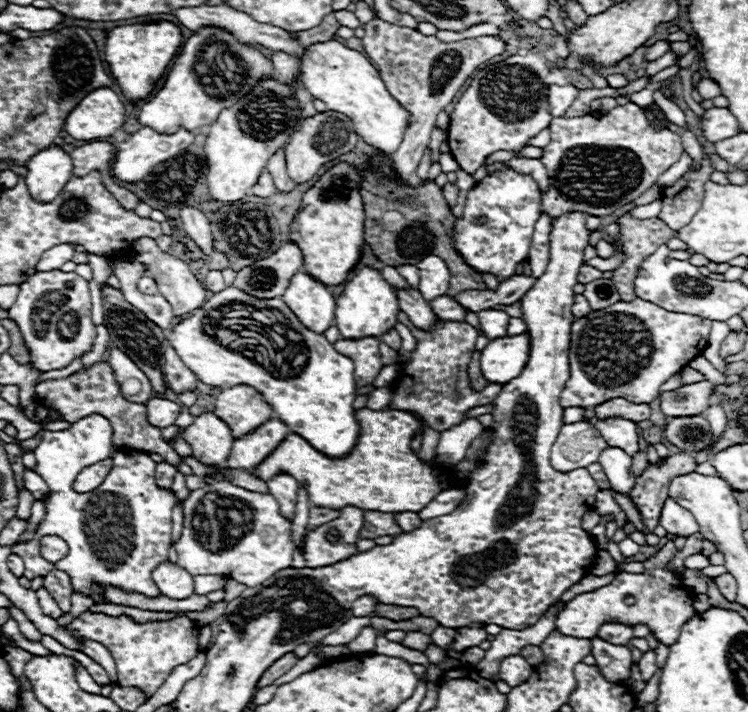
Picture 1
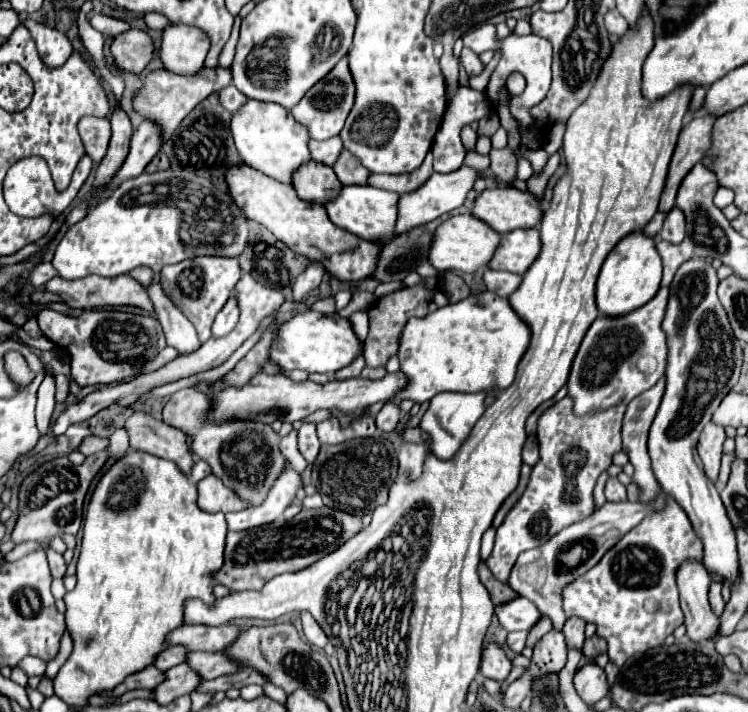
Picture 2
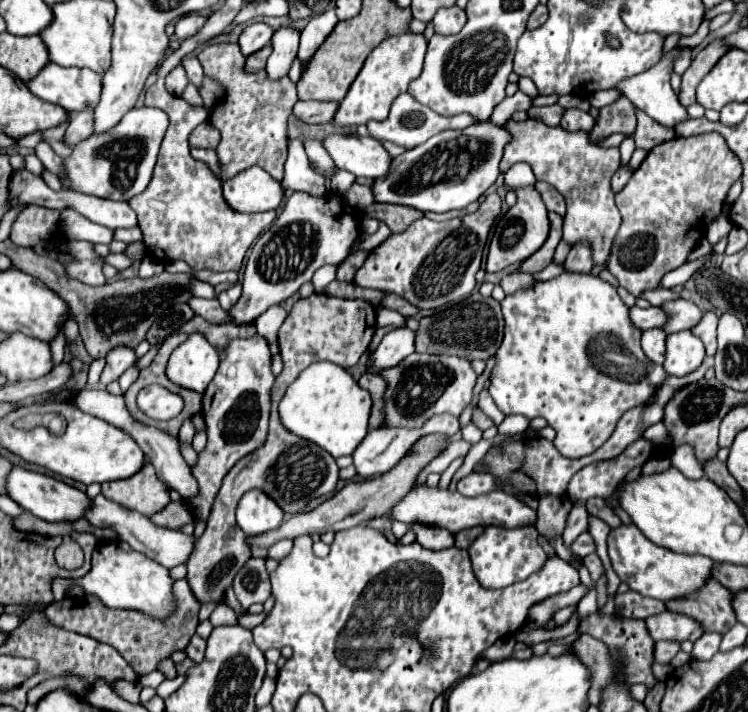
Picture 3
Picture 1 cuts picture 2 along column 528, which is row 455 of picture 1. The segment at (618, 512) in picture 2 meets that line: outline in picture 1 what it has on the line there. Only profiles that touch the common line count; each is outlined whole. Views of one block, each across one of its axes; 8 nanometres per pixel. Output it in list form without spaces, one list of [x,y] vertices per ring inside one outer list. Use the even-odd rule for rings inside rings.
[[[586,422],[564,424],[550,450],[550,464],[558,472],[586,468],[598,462],[604,448],[606,442],[592,430],[592,426],[586,426]]]

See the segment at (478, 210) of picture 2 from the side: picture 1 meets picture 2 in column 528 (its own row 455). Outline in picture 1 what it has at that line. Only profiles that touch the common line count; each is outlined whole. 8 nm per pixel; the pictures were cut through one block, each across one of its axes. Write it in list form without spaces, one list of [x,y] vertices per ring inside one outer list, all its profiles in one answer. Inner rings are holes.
[[[204,412],[184,430],[184,440],[192,446],[192,456],[210,466],[224,466],[234,436],[228,424],[214,412]]]

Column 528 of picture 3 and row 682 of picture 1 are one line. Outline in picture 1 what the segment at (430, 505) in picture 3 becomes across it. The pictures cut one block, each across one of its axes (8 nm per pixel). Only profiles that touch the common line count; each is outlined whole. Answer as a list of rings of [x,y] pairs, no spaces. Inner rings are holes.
[[[512,654],[512,656],[506,656],[502,662],[500,662],[500,678],[504,682],[508,682],[512,688],[514,686],[520,686],[522,682],[526,682],[526,678],[530,678],[532,674],[532,666],[526,662],[524,656],[520,654]]]

